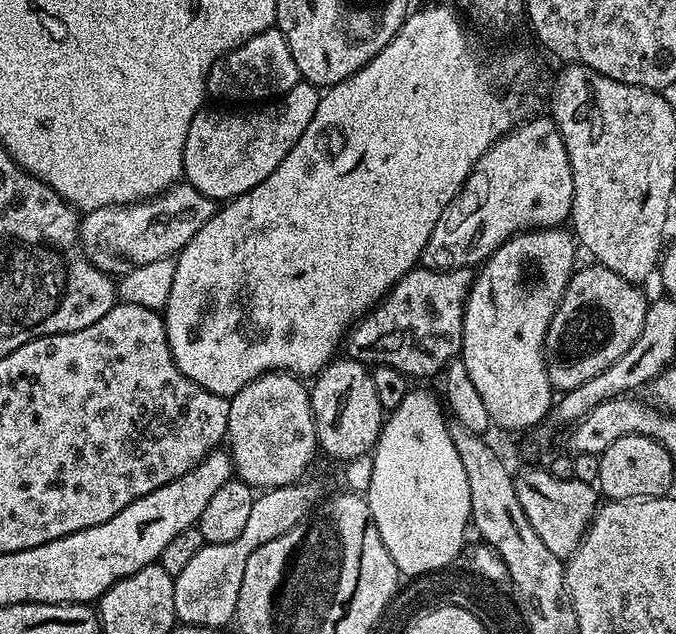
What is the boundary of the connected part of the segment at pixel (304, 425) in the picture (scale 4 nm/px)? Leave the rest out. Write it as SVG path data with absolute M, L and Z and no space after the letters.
M283 370L263 372L228 401L227 447L235 475L253 490L295 484L318 456L310 388L301 377Z

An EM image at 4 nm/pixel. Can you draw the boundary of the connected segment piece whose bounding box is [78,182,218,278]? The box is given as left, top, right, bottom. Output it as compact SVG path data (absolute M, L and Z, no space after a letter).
M176 182L165 188L168 189L164 196L156 194L136 204L111 204L87 209L80 220L78 233L78 243L84 249L85 256L103 272L119 278L138 266L146 266L150 262L166 260L179 254L186 242L190 242L190 238L194 238L194 234L198 234L198 230L202 230L206 222L210 222L210 218L218 210L218 204L187 182Z

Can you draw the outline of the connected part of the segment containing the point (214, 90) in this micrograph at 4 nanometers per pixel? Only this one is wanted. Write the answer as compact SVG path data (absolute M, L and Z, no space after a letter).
M273 26L218 57L208 72L207 95L211 99L213 96L216 102L271 102L294 90L301 80L298 62L294 62L294 54L290 54L290 42Z

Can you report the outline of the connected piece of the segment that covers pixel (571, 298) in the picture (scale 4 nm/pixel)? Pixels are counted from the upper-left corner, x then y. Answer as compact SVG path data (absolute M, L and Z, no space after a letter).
M598 263L589 265L589 268L577 267L573 272L544 339L548 377L553 389L561 393L582 386L582 382L590 382L590 378L618 362L618 358L638 342L646 322L650 300L644 297L645 289Z

